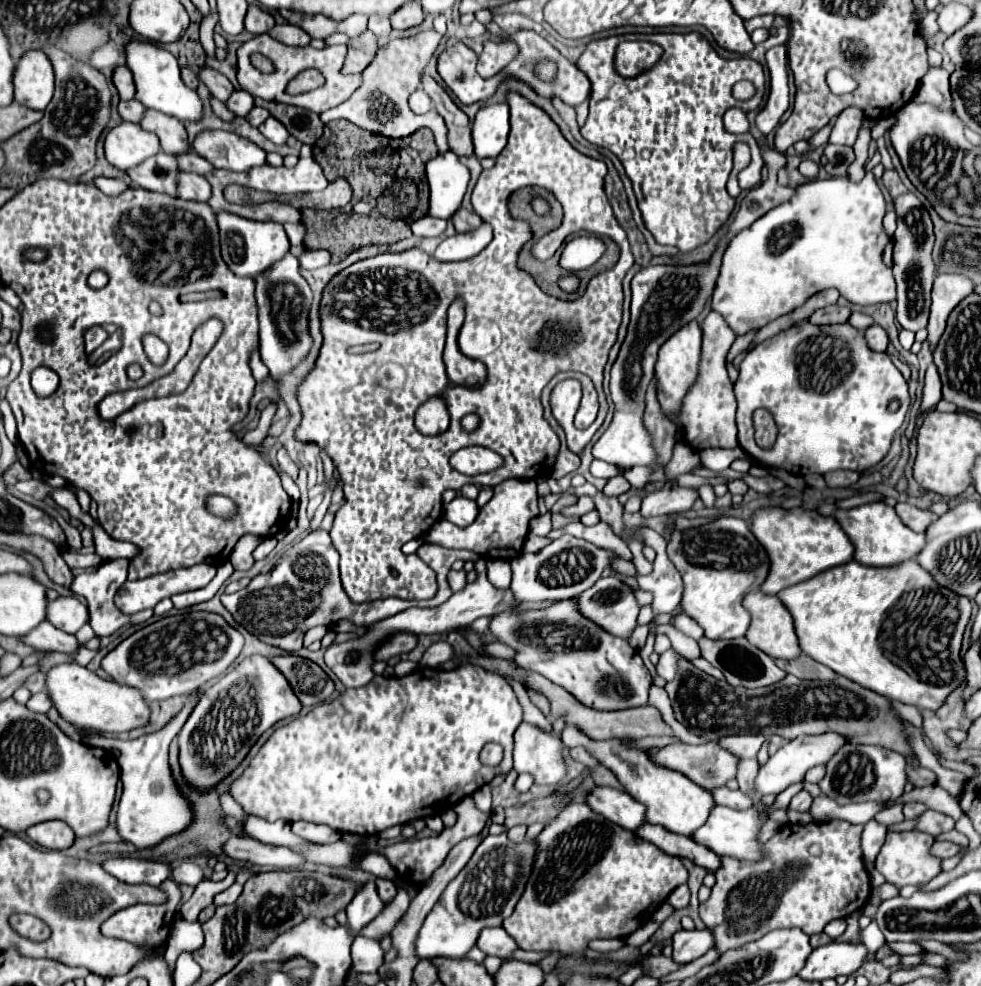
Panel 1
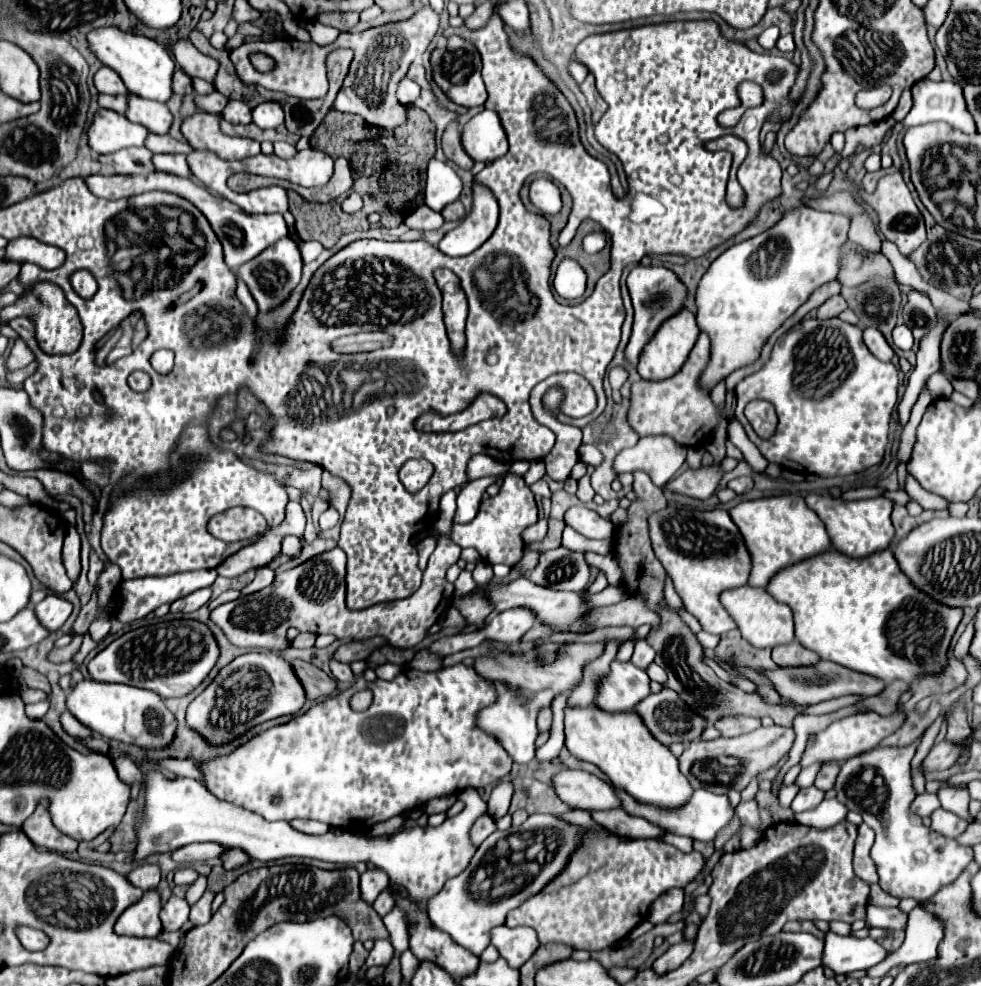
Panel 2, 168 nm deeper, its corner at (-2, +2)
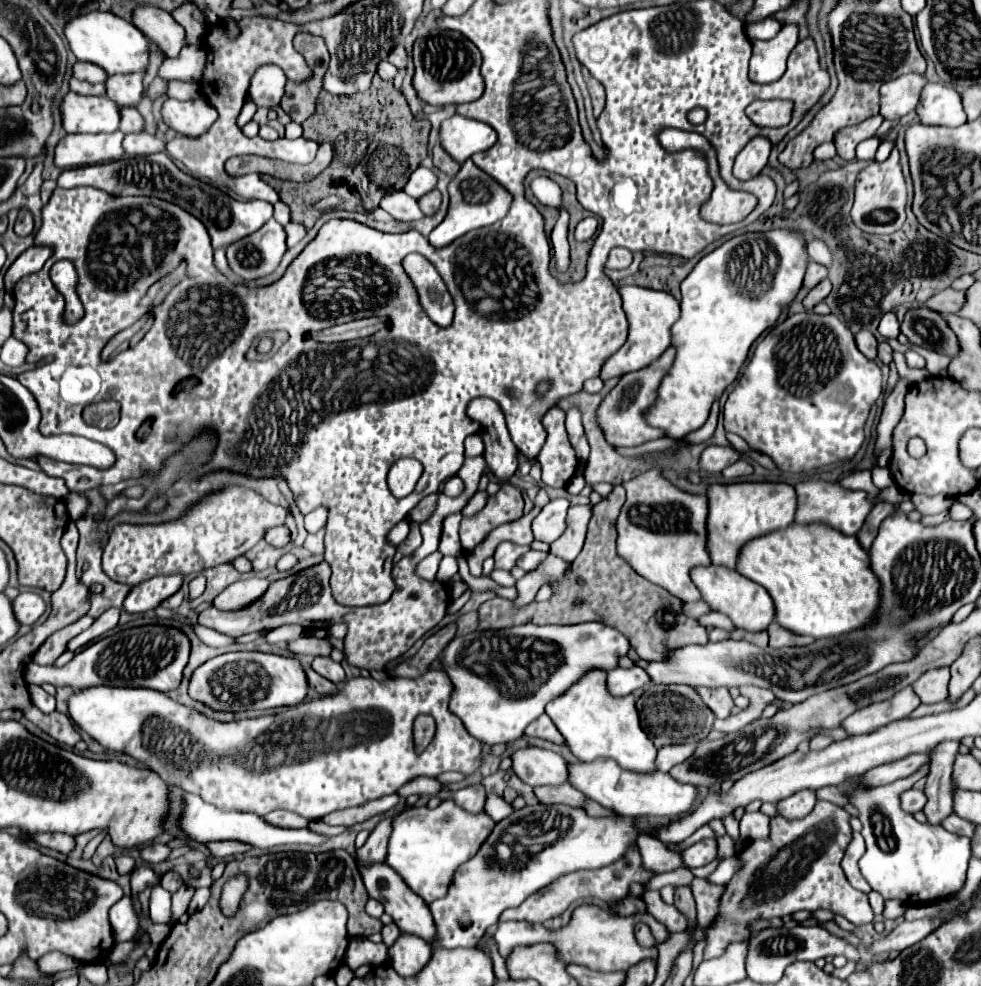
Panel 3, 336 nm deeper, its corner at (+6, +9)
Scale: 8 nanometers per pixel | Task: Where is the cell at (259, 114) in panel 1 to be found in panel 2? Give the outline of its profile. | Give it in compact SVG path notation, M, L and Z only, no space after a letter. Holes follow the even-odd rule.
M228 101L228 105L222 111L222 115L230 123L240 123L240 125L252 123L252 109L242 101Z

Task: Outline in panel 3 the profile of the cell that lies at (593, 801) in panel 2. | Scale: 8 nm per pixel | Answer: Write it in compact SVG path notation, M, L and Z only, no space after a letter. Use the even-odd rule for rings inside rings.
M536 746L512 752L514 774L530 786L558 786L566 784L566 762L560 754Z

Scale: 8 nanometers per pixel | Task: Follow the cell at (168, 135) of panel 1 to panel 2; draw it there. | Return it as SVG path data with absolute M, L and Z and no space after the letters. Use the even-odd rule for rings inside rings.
M132 95L128 99L126 117L132 123L144 125L150 133L156 133L156 135L168 135L172 121L174 121L170 109L164 103L148 101L148 99L142 99L142 97L132 97Z

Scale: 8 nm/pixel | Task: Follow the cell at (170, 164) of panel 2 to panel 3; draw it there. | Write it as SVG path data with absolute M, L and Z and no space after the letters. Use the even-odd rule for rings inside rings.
M134 132L124 136L124 152L130 156L146 156L152 152L162 152L166 142L158 140L156 136L150 136L146 132Z

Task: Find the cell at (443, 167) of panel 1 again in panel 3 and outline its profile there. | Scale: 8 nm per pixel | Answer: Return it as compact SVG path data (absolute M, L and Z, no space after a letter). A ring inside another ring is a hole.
M416 168L412 174L410 174L410 180L406 182L404 186L404 192L410 194L412 198L420 198L422 194L426 194L428 190L436 188L436 174L430 170L430 168Z

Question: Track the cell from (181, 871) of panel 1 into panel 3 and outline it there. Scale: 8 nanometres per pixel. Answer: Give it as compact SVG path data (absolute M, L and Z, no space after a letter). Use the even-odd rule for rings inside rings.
M166 872L166 874L162 876L162 882L160 882L160 884L162 884L164 890L168 890L168 892L174 894L174 892L184 884L184 880L182 880L182 876L176 874L176 872Z

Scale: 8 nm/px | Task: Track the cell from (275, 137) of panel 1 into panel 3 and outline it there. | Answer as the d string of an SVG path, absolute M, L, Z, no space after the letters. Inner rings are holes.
M264 64L252 76L250 96L256 100L258 106L272 108L280 104L280 98L284 96L284 86L286 86L284 70L276 64Z

